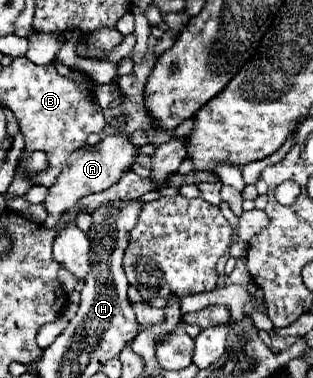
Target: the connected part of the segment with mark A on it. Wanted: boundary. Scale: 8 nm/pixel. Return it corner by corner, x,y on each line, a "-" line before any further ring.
107,136
93,148
83,146
81,150
75,150
75,154
71,154
71,158
67,158
57,182
49,188
49,194
45,196
43,204
51,216
45,220
43,227
55,226
57,220
61,218
61,214
65,210
69,210
71,202
75,204
79,198
87,196
87,194
103,192
103,190
111,188
115,182
119,182
119,178
127,172
127,168
131,168
133,160
135,160
135,152
137,152
137,148
129,142
127,136

